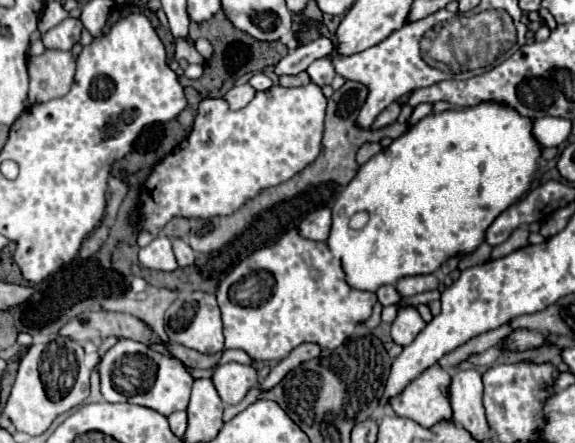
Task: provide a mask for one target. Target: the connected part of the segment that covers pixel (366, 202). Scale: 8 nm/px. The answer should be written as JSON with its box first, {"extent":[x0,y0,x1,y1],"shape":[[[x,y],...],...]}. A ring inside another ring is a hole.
{"extent":[326,103,542,291],"shape":[[[480,103],[476,107],[468,107],[468,109],[450,109],[444,111],[440,115],[430,113],[428,117],[424,117],[422,121],[418,121],[416,125],[412,125],[402,137],[394,139],[392,145],[380,151],[378,155],[374,155],[368,163],[364,163],[358,171],[358,175],[344,187],[344,191],[340,193],[340,197],[334,201],[332,205],[332,229],[330,229],[330,237],[326,241],[326,245],[330,247],[332,253],[340,253],[340,261],[342,261],[342,269],[344,269],[344,279],[350,287],[360,289],[360,291],[376,291],[382,285],[388,283],[396,283],[398,279],[406,277],[406,275],[424,275],[424,273],[434,273],[440,269],[440,265],[456,255],[456,253],[470,253],[476,251],[476,247],[484,241],[484,233],[490,227],[490,223],[504,211],[508,209],[512,203],[516,203],[528,189],[530,189],[530,181],[536,173],[536,161],[540,157],[542,147],[536,143],[536,139],[532,137],[532,123],[518,115],[514,109],[502,105],[502,103]],[[356,211],[366,211],[370,215],[370,221],[364,229],[354,231],[348,227],[348,219],[356,213]]]}

